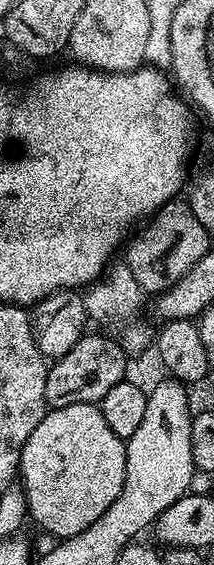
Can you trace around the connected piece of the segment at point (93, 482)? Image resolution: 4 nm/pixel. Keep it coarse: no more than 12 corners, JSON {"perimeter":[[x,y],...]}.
{"perimeter":[[101,406],[47,410],[22,450],[28,515],[65,540],[120,497]]}

